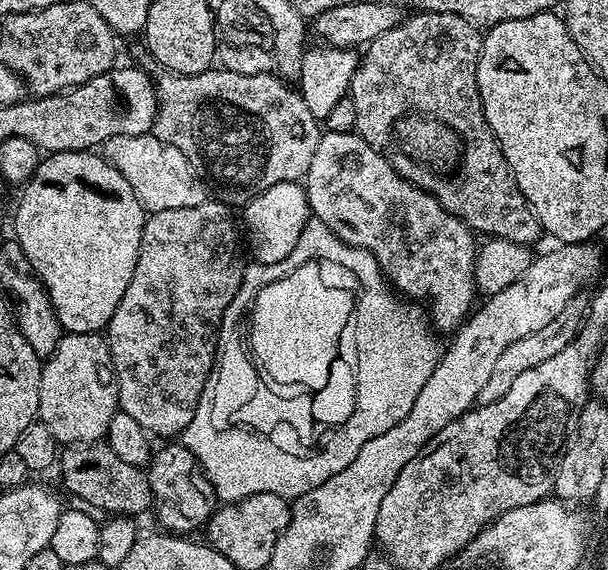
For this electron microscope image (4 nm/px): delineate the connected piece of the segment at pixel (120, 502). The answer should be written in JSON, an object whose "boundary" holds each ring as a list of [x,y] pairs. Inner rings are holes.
{"boundary":[[[106,441],[68,445],[58,459],[57,470],[63,473],[64,488],[73,497],[88,502],[83,504],[92,511],[103,509],[108,510],[107,514],[111,516],[136,516],[152,509],[153,499],[146,469],[125,464],[125,460],[120,460]]]}

